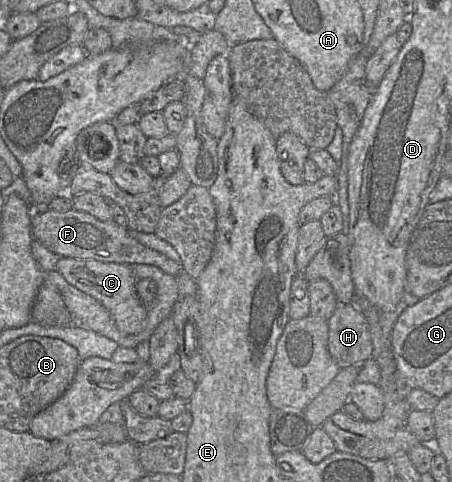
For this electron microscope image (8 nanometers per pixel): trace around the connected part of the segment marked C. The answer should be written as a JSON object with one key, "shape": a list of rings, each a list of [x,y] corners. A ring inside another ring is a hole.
{"shape":[[[61,257],[56,264],[57,272],[80,291],[101,303],[110,313],[118,330],[132,335],[140,332],[147,318],[147,310],[138,298],[135,277],[130,264],[105,263],[92,259]]]}

